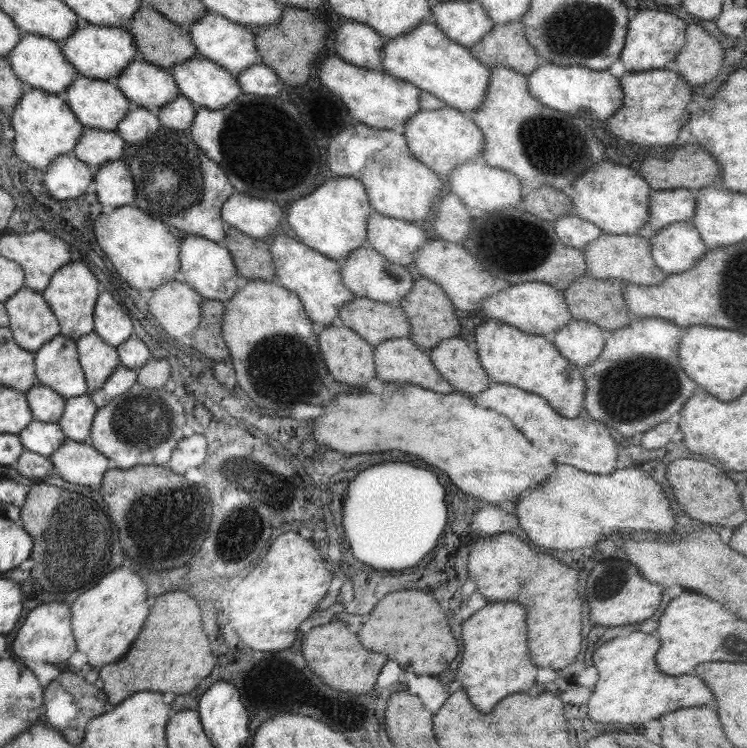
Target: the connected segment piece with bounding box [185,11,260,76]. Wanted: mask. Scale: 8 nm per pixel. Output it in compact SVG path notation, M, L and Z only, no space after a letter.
M207 11L197 22L185 27L196 52L202 58L218 64L223 70L237 76L247 70L253 63L259 62L258 48L255 48L253 29L240 24L233 24L230 20L216 13Z

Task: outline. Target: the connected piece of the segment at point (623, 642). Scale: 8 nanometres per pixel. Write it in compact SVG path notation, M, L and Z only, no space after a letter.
M633 632L625 638L613 638L607 644L599 646L593 654L593 666L596 675L599 674L597 684L593 688L591 700L587 704L587 716L595 722L615 722L625 724L631 728L631 722L643 724L647 720L659 718L665 712L673 712L677 708L689 708L689 706L701 706L709 704L713 700L713 694L709 688L697 678L697 676L665 676L655 666L655 652L659 648L659 639L642 632Z

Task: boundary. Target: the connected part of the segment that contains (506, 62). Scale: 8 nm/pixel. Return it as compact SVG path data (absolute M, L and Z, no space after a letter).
M521 20L495 24L479 42L468 48L470 56L474 56L488 69L493 66L507 67L527 76L543 63L529 44Z

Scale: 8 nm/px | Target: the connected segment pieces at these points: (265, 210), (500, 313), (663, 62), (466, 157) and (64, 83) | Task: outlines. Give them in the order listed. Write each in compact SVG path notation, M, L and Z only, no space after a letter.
M233 192L229 196L222 204L220 213L224 223L252 240L271 234L279 226L281 216L281 208L277 208L273 202L249 198L239 192Z
M541 281L510 285L505 290L486 296L483 302L480 302L480 307L487 319L508 324L524 333L542 336L548 341L552 340L554 332L572 320L563 292Z
M637 10L628 20L625 42L620 52L620 61L627 72L645 72L671 67L685 42L685 23L673 12Z
M444 106L434 110L421 109L404 124L402 130L412 156L442 179L460 164L480 160L484 145L483 133L468 115L454 108Z
M27 32L17 41L16 47L7 56L15 76L30 89L62 96L66 88L78 77L78 72L67 62L59 50L58 42Z

